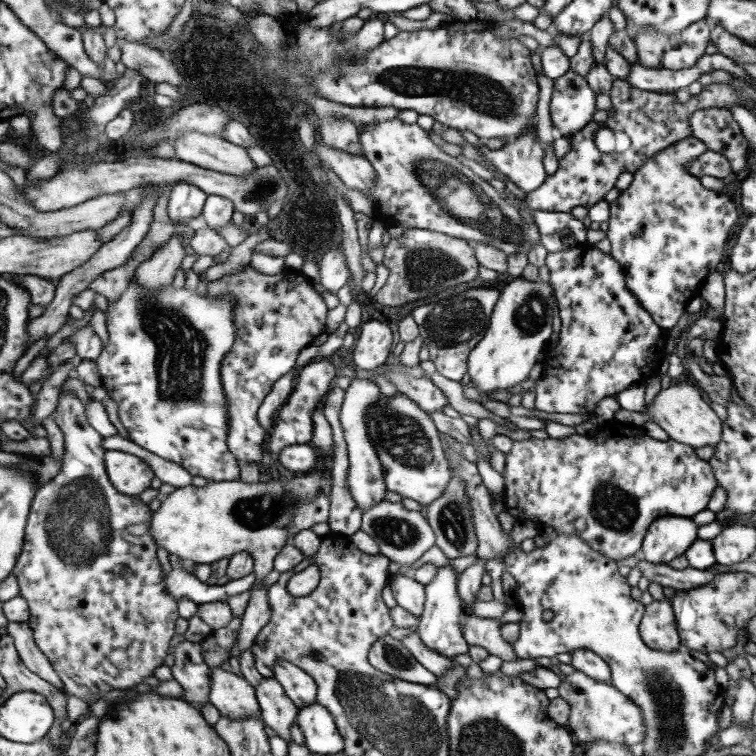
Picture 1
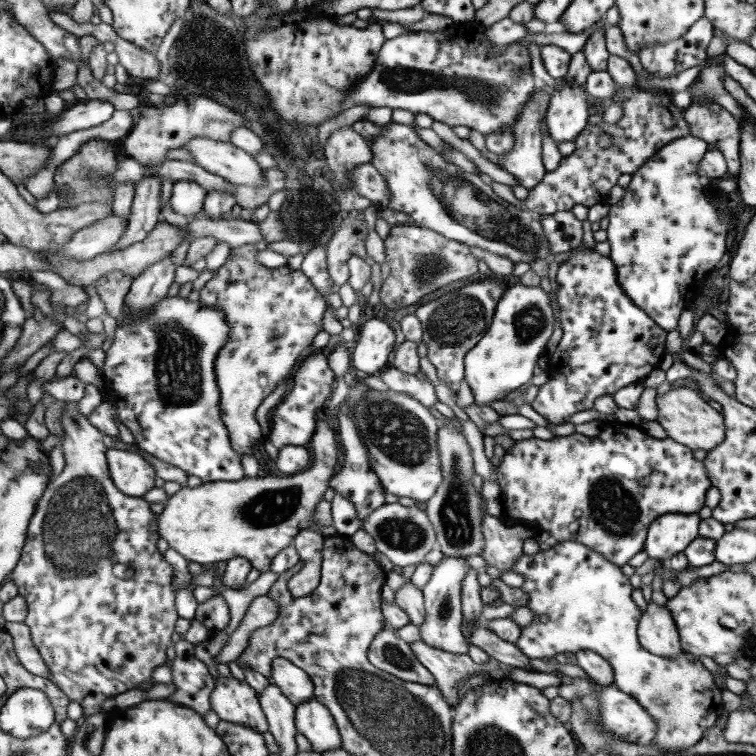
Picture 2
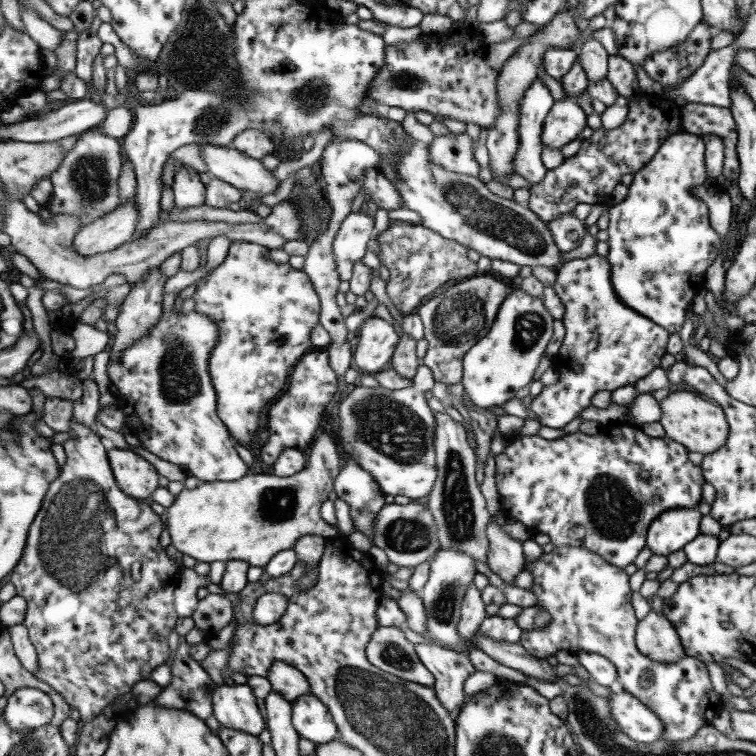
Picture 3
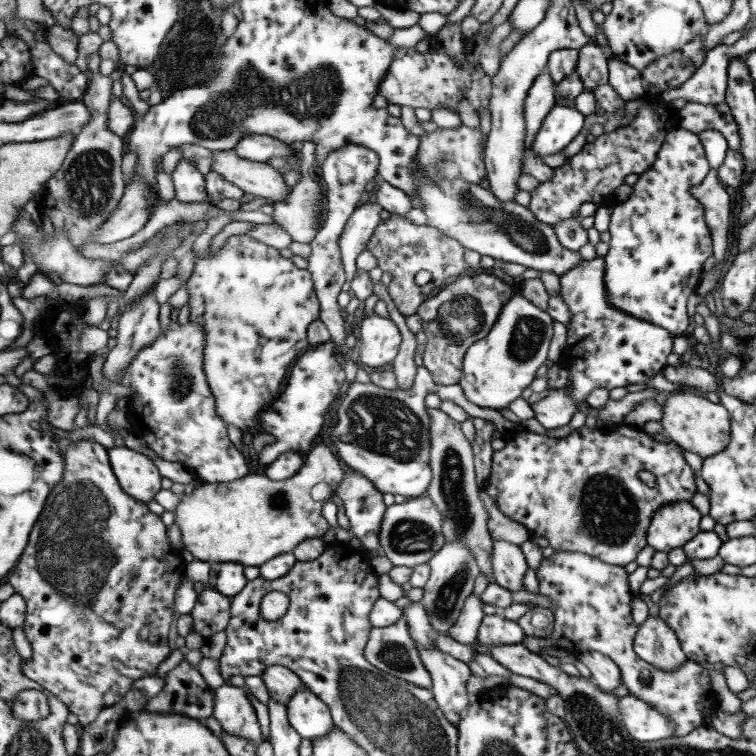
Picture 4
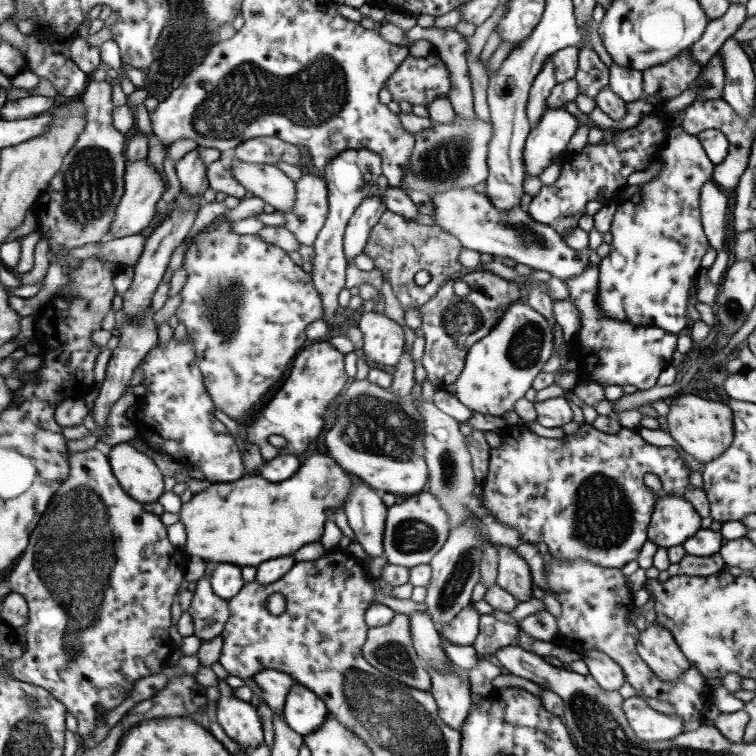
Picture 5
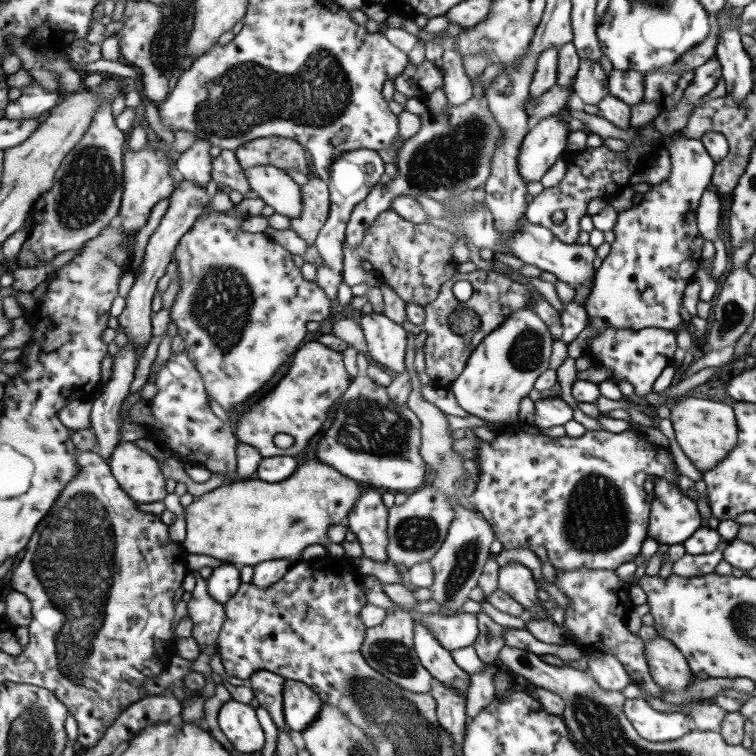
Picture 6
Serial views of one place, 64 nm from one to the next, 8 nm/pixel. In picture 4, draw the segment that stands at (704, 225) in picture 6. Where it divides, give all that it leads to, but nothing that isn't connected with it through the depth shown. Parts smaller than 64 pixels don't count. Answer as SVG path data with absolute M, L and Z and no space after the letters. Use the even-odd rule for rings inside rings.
M713 168L709 170L703 182L693 188L693 196L703 206L705 224L713 244L713 258L715 258L715 264L719 264L725 254L731 204L729 204L729 194L725 192L725 184L717 182L717 170Z

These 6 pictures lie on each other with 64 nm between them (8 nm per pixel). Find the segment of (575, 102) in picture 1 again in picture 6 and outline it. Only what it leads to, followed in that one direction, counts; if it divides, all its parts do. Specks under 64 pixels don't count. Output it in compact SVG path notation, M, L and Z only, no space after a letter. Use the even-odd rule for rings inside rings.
M561 114L557 116L549 116L549 118L543 118L539 120L527 134L525 138L521 140L521 146L519 146L519 154L517 154L517 174L521 174L523 182L539 182L545 172L561 158L567 146L567 124L561 120Z

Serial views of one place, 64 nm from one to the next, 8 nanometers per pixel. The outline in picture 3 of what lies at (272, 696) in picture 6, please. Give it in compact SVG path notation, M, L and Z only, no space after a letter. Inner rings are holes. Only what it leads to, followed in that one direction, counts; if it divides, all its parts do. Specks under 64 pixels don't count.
M283 660L275 662L267 680L271 682L271 690L277 690L289 702L295 702L299 696L311 694L309 678L297 666L291 666Z

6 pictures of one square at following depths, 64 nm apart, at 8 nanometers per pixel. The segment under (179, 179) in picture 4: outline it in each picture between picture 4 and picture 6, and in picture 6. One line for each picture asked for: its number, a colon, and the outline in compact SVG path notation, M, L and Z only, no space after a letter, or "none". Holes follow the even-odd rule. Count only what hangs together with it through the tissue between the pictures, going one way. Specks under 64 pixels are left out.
5: M199 148L181 158L175 168L177 168L177 178L181 182L181 192L189 192L191 196L199 198L205 194L207 188L211 188L211 182L207 178L209 166L203 162Z
6: M197 138L193 148L189 152L181 154L179 160L175 160L175 172L181 180L197 182L199 186L207 186L209 180L213 180L213 156L211 156L211 140Z

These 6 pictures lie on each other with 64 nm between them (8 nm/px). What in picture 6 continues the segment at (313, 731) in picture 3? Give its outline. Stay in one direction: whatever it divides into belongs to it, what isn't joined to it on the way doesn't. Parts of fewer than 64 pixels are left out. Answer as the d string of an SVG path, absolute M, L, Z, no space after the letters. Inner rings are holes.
M287 680L285 684L285 716L291 730L305 732L323 712L323 698L305 682Z

